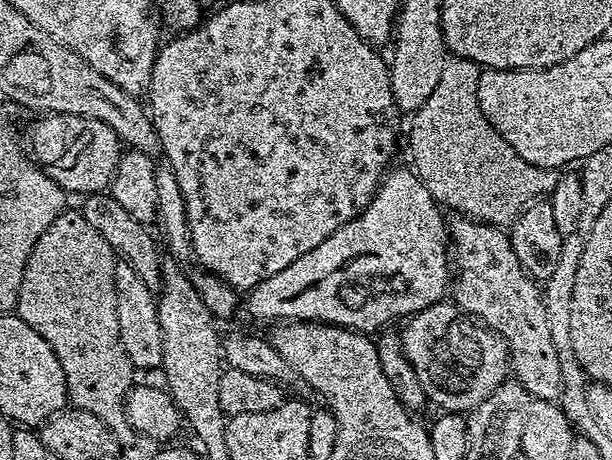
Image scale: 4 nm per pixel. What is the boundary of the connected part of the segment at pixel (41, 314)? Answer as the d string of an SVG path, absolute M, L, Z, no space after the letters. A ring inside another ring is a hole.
M64 211L59 214L57 219L53 219L53 223L41 235L41 239L35 244L33 251L29 255L27 270L24 273L23 282L21 283L19 303L17 306L17 316L25 319L25 323L29 323L29 327L33 327L33 331L37 331L37 335L41 335L45 339L45 343L49 343L49 347L53 347L53 351L59 356L59 362L65 371L65 383L67 384L67 395L70 404L76 409L84 409L85 411L92 412L93 415L99 416L106 423L113 423L113 421L122 422L124 420L125 398L133 388L133 380L131 381L133 366L129 363L129 359L119 342L117 303L114 293L111 292L116 264L117 255L111 250L109 243L105 243L105 239L101 239L101 235L97 235L97 231L93 231L93 227L89 227L89 223L83 218L82 212L75 211L75 213L70 213L70 211Z

